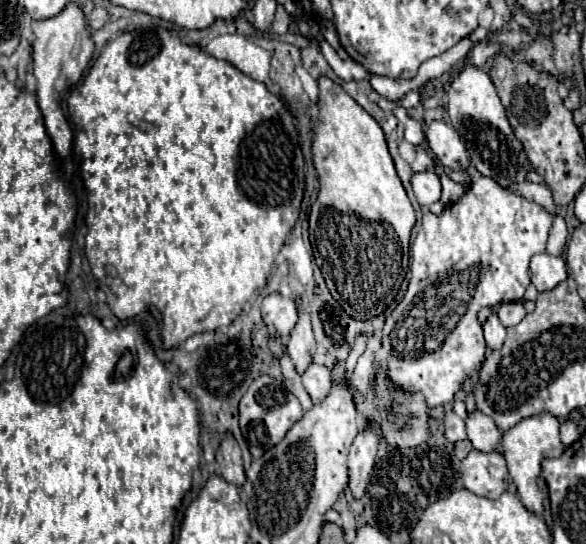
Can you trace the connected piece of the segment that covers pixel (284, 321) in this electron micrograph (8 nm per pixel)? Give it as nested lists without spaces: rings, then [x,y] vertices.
[[[268,294],[262,302],[262,320],[268,328],[270,350],[274,358],[280,360],[286,354],[290,332],[298,322],[298,310],[294,300],[280,294]]]

